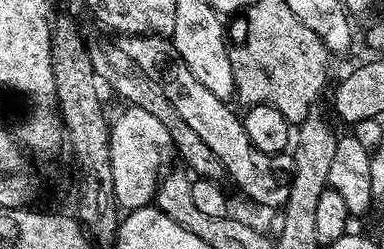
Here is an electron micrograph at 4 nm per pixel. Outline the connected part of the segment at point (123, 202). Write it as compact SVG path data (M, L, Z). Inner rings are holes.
M125 105L123 109L117 112L116 119L111 119L108 127L108 147L116 204L121 211L127 212L147 206L155 199L162 171L169 165L167 162L174 158L174 149L170 132L166 132L162 120L150 116L146 108Z

